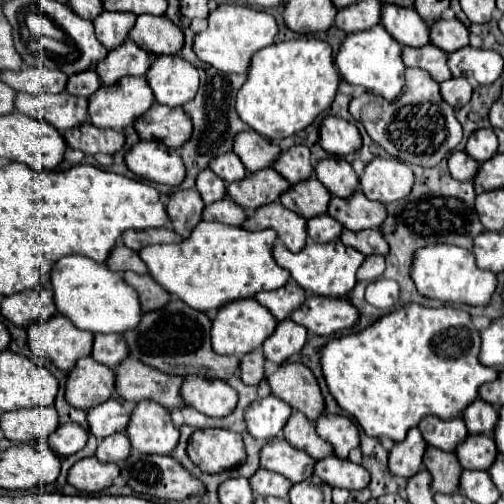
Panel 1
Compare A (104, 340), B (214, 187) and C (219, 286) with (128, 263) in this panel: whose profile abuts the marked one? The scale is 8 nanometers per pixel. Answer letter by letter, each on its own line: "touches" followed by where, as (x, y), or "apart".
A: apart
B: apart
C: touches (143, 261)

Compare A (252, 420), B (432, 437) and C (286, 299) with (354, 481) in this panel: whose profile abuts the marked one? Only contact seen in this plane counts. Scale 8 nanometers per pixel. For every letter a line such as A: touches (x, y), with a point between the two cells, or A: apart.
A: apart
B: apart
C: apart

